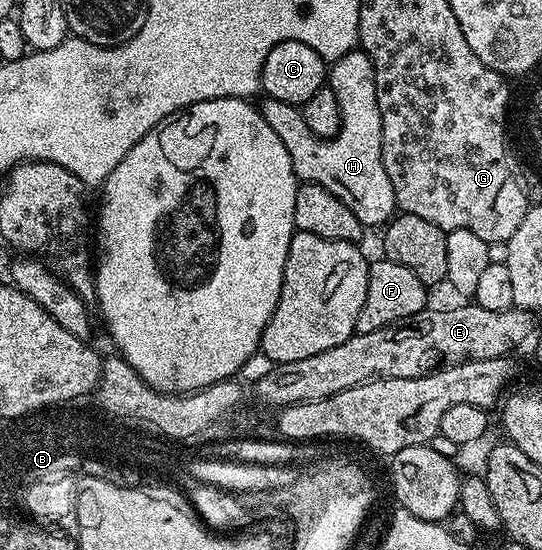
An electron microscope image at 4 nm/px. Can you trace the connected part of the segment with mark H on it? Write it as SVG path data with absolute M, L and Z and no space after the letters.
M356 50L334 61L329 68L329 86L333 94L337 94L337 106L341 110L341 130L330 140L323 140L314 136L307 124L296 122L291 128L291 136L289 135L289 158L293 162L293 170L302 183L316 184L329 190L333 198L341 198L341 202L345 202L345 206L349 206L349 210L357 214L364 226L386 225L396 215L397 205L393 182L389 182L389 174L385 174L385 162L381 158L381 110L377 106L377 82L373 62L366 52Z

